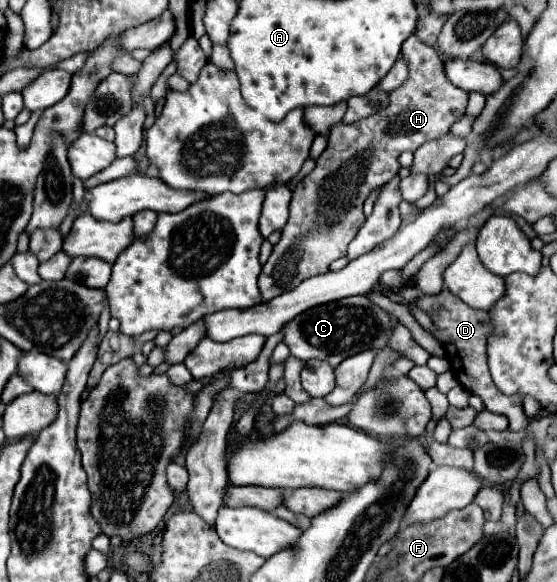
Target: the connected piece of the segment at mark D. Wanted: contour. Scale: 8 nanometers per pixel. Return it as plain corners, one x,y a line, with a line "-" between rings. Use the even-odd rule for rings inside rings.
444,289
442,293
434,295
434,297
420,297
418,301
412,303
412,307
418,307
422,311
426,311
432,317
432,323
436,323
436,331
434,337
442,343
444,347
444,357
450,363
450,373
458,379
458,383
478,395
484,401
484,407
492,413
502,413
510,419
510,429
512,431
520,431
528,425
528,417
522,409
522,399
516,395
504,395
498,389
494,389
494,381
490,377
488,371
488,363
486,363
486,337
492,331
492,323
488,319
488,315
482,315
480,309
472,309
470,305
466,305
460,297
452,295
448,289

